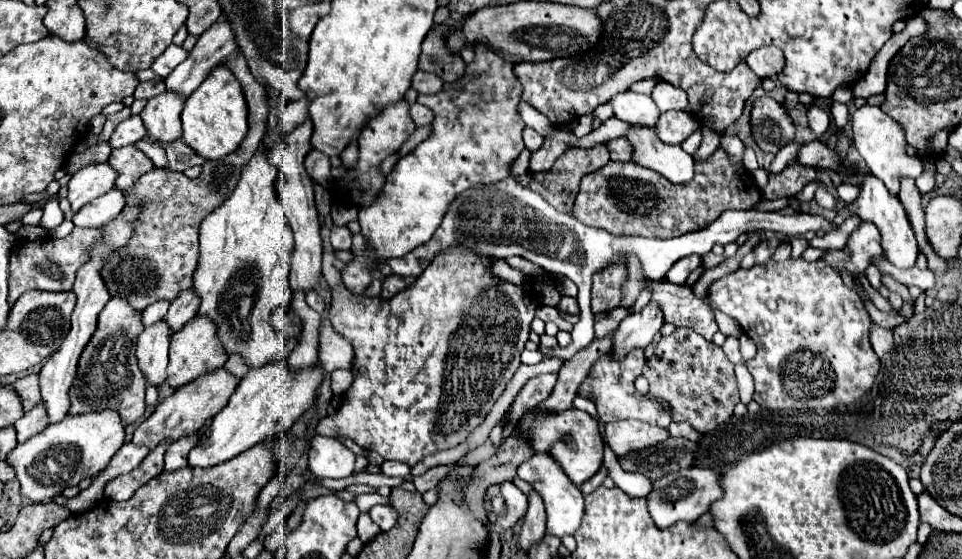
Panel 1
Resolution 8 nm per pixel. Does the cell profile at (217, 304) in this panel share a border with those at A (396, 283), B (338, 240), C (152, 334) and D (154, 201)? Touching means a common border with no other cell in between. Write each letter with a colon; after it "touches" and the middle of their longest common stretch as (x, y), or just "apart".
A: apart
B: apart
C: apart
D: touches (213, 210)

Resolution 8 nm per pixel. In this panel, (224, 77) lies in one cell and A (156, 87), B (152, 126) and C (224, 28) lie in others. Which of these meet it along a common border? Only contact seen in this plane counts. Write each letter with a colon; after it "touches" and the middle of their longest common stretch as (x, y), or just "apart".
A: apart
B: touches (180, 119)
C: touches (204, 79)

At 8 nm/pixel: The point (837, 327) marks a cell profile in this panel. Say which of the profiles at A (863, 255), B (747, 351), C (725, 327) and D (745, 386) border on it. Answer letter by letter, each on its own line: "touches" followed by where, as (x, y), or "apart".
A: touches (832, 268)
B: touches (751, 337)
C: touches (728, 315)
D: touches (752, 378)

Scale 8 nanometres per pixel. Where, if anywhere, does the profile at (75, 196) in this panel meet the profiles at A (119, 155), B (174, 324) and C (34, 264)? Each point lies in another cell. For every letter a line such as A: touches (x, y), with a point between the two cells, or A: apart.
A: touches (114, 170)
B: apart
C: apart

